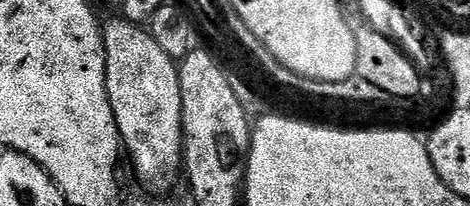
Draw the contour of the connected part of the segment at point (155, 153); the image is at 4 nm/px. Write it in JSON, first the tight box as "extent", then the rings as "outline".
{"extent":[102,17,184,190],"outline":[[[125,17],[114,18],[102,26],[102,39],[106,45],[106,87],[116,116],[119,139],[130,154],[134,170],[139,180],[158,190],[172,189],[184,166],[184,135],[182,133],[182,84],[178,75],[179,67],[175,59],[160,48],[160,44],[150,34]]]}

